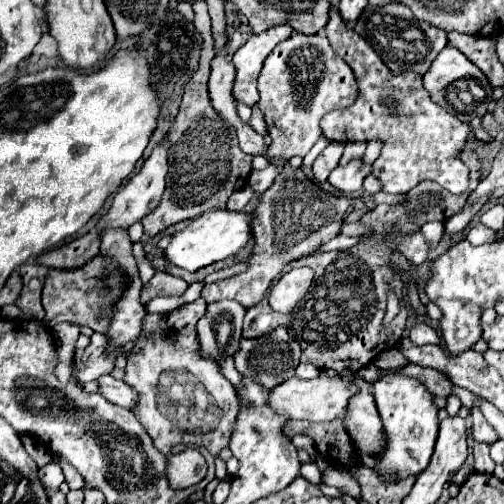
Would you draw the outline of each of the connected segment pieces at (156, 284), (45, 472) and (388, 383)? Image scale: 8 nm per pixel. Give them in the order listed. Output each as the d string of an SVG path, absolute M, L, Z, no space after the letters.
M156 272L152 276L152 280L148 284L144 284L142 292L140 292L140 302L146 306L152 298L156 296L174 296L174 294L182 294L188 288L188 284L172 274L162 274Z
M50 462L48 466L40 468L38 476L42 480L42 486L46 486L46 490L58 490L58 486L64 482L62 468L56 462Z
M388 374L372 384L376 406L384 422L386 432L386 450L376 456L378 474L382 478L406 478L420 474L434 452L438 436L438 406L434 404L434 394L426 386L404 374Z

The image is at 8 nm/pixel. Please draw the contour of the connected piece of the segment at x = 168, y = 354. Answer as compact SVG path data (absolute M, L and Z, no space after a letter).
M202 296L186 304L184 308L178 308L166 314L148 312L142 324L142 332L134 342L132 354L128 356L124 382L138 392L138 402L132 408L132 412L142 422L142 426L146 426L146 432L150 432L154 448L162 454L170 454L172 446L176 444L184 444L184 446L192 444L192 446L204 446L210 454L218 456L220 450L228 446L230 426L234 424L234 418L240 410L234 386L220 374L218 364L206 356L200 356L196 322L204 314L206 314L206 302Z

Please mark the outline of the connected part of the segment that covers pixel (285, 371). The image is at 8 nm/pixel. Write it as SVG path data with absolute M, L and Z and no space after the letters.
M280 326L272 334L262 336L262 338L254 338L254 340L242 338L240 348L234 354L234 362L236 362L236 370L240 374L246 374L246 376L258 380L264 388L272 390L280 382L286 382L290 376L294 376L294 370L300 364L300 346L298 346L298 342L294 342L288 336L286 328Z

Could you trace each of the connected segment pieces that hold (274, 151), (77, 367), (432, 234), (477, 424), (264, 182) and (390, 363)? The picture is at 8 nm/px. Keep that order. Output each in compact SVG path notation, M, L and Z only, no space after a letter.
M294 32L266 58L258 76L258 92L258 106L264 114L268 134L272 136L272 144L268 148L270 156L292 158L308 154L308 150L322 136L318 126L320 118L330 110L348 108L358 96L358 86L350 66L334 54L324 34L304 36Z
M94 332L90 336L90 344L84 350L74 352L72 360L74 360L74 374L78 382L86 384L114 370L114 360L122 354L122 350L116 350L110 356L106 356L104 348L106 348L106 336Z
M426 222L420 230L430 244L436 244L440 240L440 236L444 234L444 222Z
M474 406L472 408L472 440L476 442L486 442L486 444L494 444L496 440L500 440L500 436L496 434L496 430L486 422L486 418L482 416L482 412Z
M269 164L264 170L252 170L248 178L248 184L253 189L254 194L264 193L274 181L280 170L276 166Z
M390 348L390 350L380 352L380 354L374 358L372 364L378 366L378 368L396 368L396 366L404 366L404 364L408 364L408 360L402 356L400 350Z

